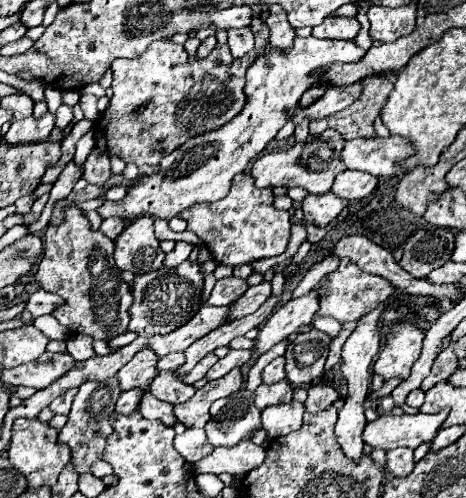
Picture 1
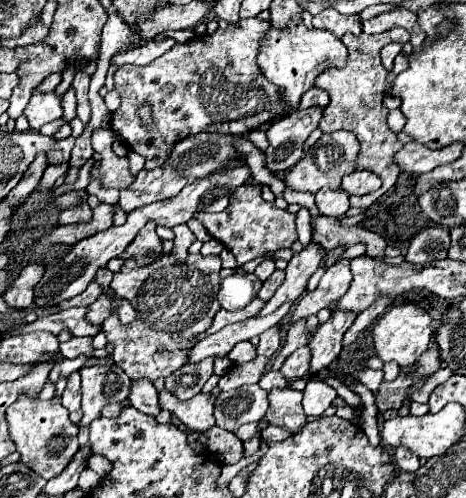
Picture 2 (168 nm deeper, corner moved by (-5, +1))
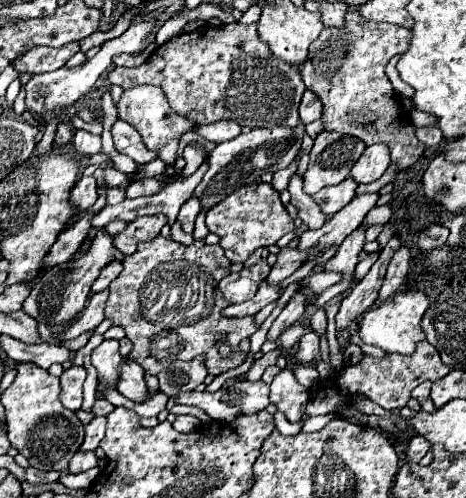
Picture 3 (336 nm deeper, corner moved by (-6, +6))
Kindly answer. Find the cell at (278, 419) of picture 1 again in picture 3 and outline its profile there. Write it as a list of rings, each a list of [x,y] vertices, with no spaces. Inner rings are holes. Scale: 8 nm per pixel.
[[[284,368],[270,384],[270,402],[286,414],[290,422],[298,422],[304,416],[304,406],[308,402],[308,390],[296,382],[292,370]]]

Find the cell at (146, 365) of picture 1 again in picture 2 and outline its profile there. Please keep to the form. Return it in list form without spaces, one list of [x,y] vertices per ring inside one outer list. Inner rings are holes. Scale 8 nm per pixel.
[[[199,253],[199,255],[189,255],[181,263],[173,255],[163,255],[159,261],[145,265],[145,267],[137,267],[129,259],[129,261],[125,261],[123,269],[119,273],[115,273],[115,277],[111,281],[111,291],[117,299],[127,299],[133,305],[133,309],[137,311],[137,319],[129,325],[123,325],[123,323],[119,323],[117,315],[111,315],[109,319],[105,319],[101,331],[103,333],[107,331],[105,333],[107,341],[113,343],[113,347],[115,347],[111,357],[127,373],[129,379],[157,381],[159,377],[169,377],[173,371],[177,371],[181,365],[185,365],[187,353],[193,347],[191,337],[205,331],[211,325],[213,315],[221,309],[221,305],[217,301],[217,287],[221,281],[219,269],[221,269],[219,255],[203,257]]]

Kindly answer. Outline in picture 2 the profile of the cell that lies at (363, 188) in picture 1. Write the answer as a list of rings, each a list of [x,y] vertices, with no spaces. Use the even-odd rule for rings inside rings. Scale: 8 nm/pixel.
[[[353,171],[343,177],[341,189],[349,195],[367,195],[381,187],[381,179],[371,171]]]

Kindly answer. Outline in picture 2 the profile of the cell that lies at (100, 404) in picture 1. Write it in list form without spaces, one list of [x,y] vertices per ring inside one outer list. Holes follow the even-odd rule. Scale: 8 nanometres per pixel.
[[[115,363],[83,367],[79,373],[81,373],[81,389],[83,389],[83,401],[81,401],[83,419],[79,421],[79,427],[99,419],[101,409],[105,405],[121,403],[129,397],[131,379]]]

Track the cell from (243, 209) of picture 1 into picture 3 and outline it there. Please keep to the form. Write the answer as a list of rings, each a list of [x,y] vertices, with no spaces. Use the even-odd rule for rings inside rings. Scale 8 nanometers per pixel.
[[[252,184],[234,190],[228,198],[216,204],[206,214],[206,226],[220,236],[220,246],[230,262],[246,262],[246,258],[260,246],[276,244],[284,234],[294,230],[294,220],[288,216],[280,194],[270,184]]]

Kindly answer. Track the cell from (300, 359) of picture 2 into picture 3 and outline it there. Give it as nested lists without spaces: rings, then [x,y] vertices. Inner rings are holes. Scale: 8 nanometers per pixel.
[[[306,332],[300,340],[300,348],[296,358],[300,364],[312,364],[314,358],[320,354],[320,336],[316,332]]]

